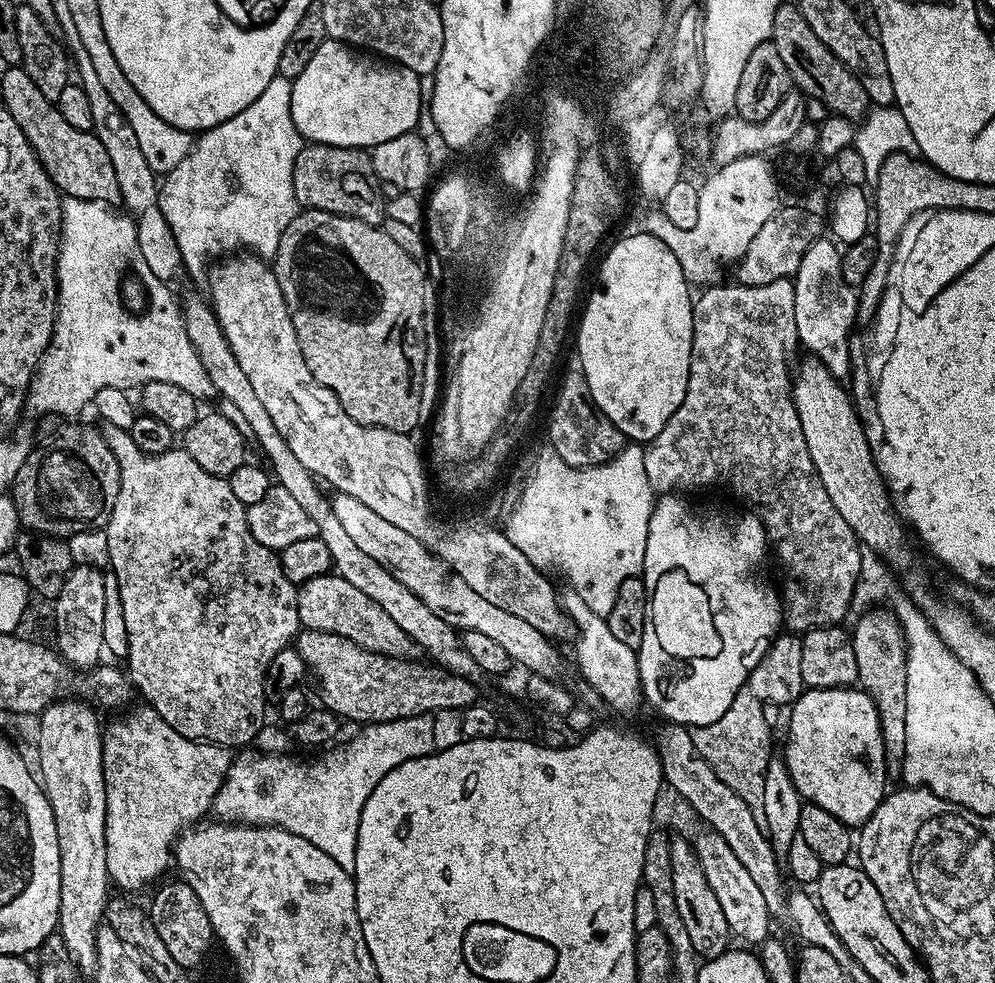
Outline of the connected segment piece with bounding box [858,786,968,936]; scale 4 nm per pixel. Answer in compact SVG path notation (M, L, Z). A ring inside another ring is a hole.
M900 786L897 792L889 791L885 795L878 810L870 814L870 818L858 832L859 867L864 869L870 882L878 886L878 894L882 894L882 902L886 906L888 916L898 926L903 936L910 932L910 928L906 928L904 924L906 922L904 916L912 914L912 878L908 870L910 846L912 846L918 826L930 816L938 816L944 812L968 814L968 808L950 802L946 798L938 798L938 794L934 794L929 788Z

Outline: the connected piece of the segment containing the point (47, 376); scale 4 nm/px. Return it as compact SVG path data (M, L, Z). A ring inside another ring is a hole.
M64 196L60 201L60 234L58 237L58 247L56 249L56 321L54 322L54 330L52 337L48 343L48 348L44 352L44 357L40 359L40 364L36 367L36 374L32 378L26 393L26 408L30 413L37 412L38 415L44 416L47 412L53 412L56 416L64 416L60 418L72 418L75 412L80 412L85 407L91 405L92 399L98 394L98 390L102 390L106 386L114 386L125 390L136 390L141 386L154 382L174 382L174 386L182 386L182 390L186 390L186 394L190 394L197 402L204 402L207 396L215 397L217 395L214 386L210 382L210 377L206 370L203 369L202 362L195 352L194 346L191 345L190 338L187 337L186 326L184 325L184 313L181 305L172 297L172 292L167 283L152 282L146 288L146 307L142 314L130 314L128 309L124 307L120 298L120 286L125 279L124 271L128 268L128 263L133 259L137 259L136 246L136 222L127 211L117 210L113 205L108 204L105 200L87 200L86 198L74 198L73 196Z

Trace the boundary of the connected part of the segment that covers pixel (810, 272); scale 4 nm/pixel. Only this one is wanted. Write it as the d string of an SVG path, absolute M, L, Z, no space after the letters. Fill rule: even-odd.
M831 239L816 240L802 254L794 286L794 318L796 319L796 339L805 348L805 353L821 360L837 378L851 373L850 342L856 326L858 292L855 287L846 284L842 274L841 249Z

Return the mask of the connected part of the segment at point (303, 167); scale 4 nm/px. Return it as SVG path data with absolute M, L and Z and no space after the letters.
M305 143L294 162L294 194L301 209L317 208L379 225L386 212L386 192L374 174L372 157L363 148Z

